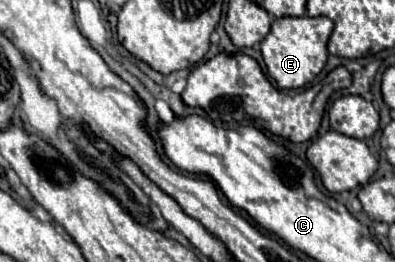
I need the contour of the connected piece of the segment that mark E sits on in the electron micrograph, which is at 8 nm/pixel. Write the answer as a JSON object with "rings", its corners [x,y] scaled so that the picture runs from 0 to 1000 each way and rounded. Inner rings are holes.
{"rings":[[[706,65],[691,73],[681,134],[661,156],[666,233],[681,286],[701,309],[711,340],[752,340],[787,317],[823,252],[833,218],[828,156],[843,118],[843,80],[833,65]]]}

